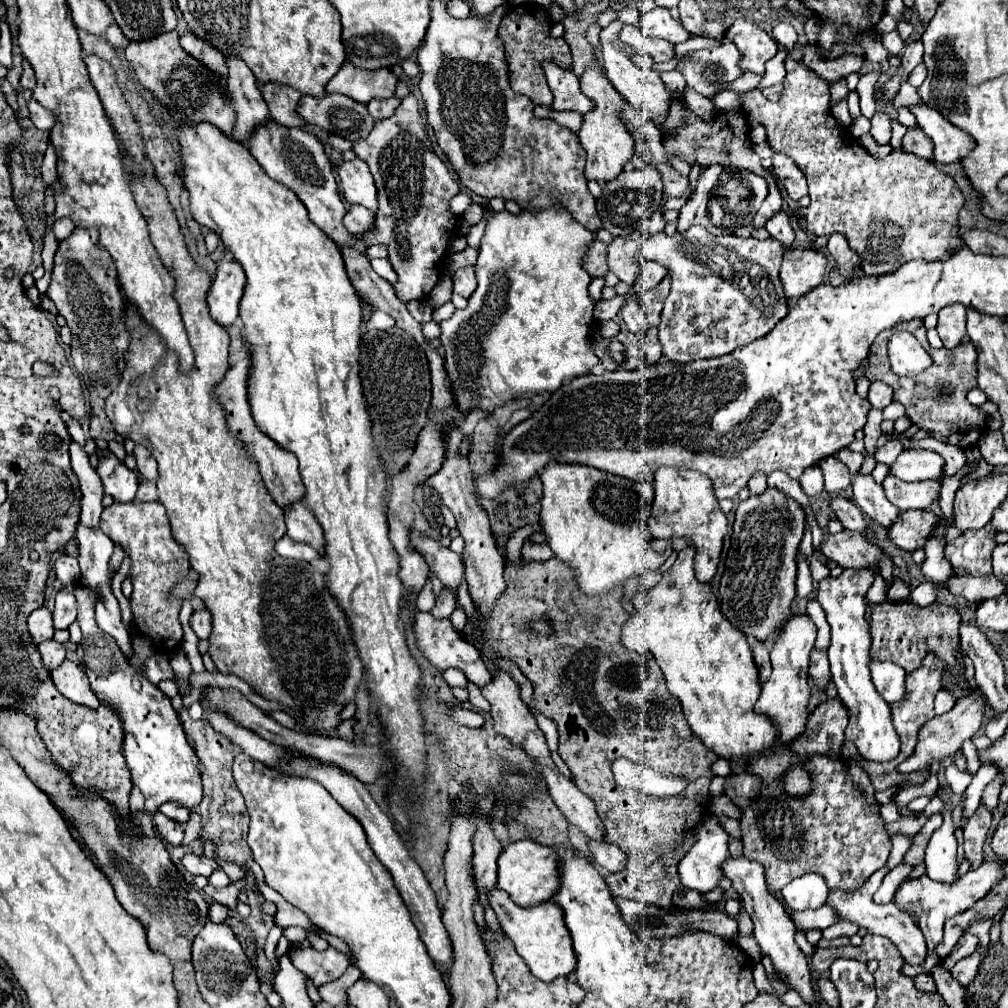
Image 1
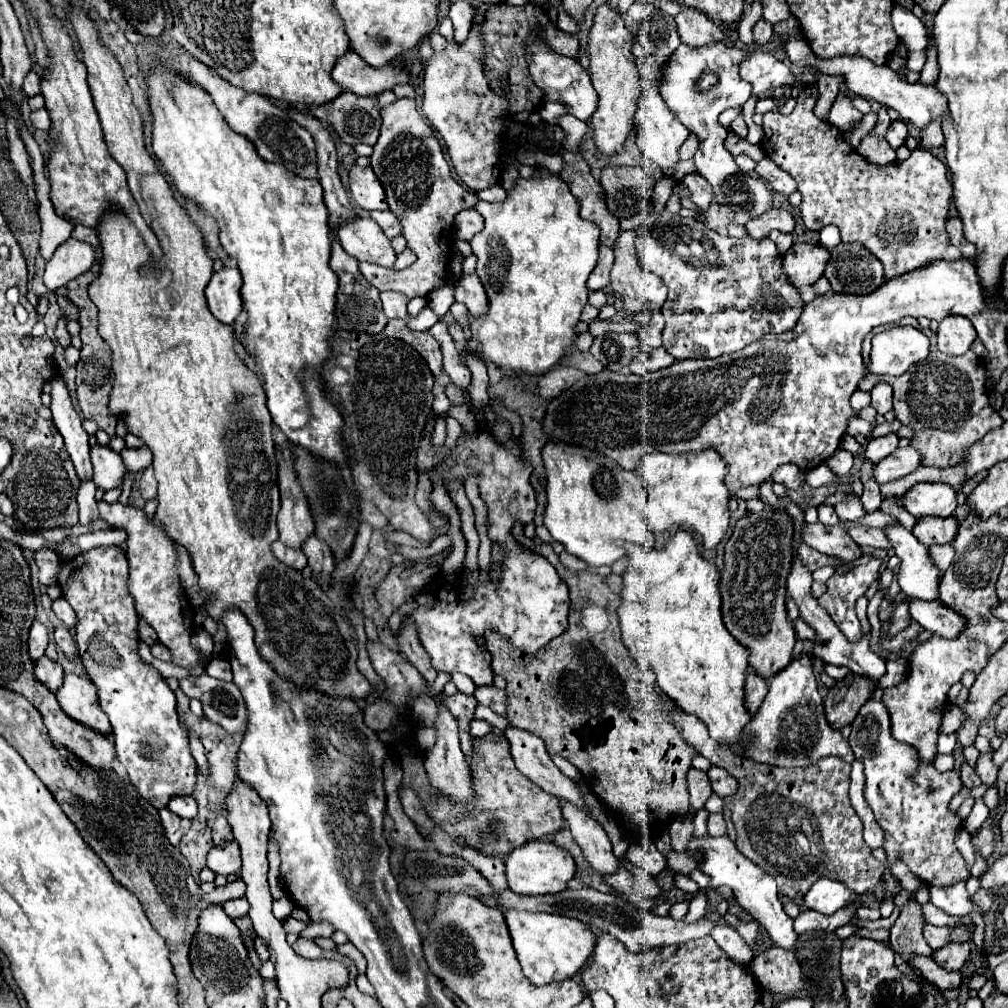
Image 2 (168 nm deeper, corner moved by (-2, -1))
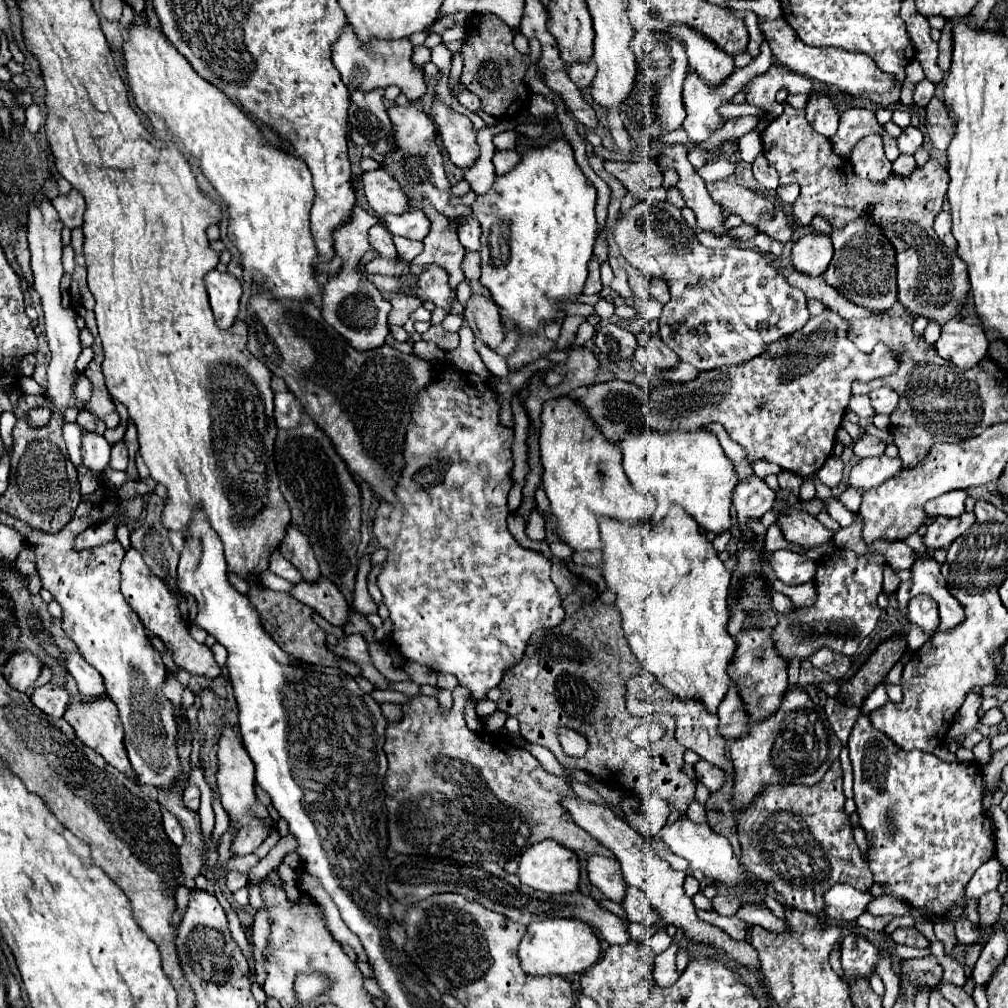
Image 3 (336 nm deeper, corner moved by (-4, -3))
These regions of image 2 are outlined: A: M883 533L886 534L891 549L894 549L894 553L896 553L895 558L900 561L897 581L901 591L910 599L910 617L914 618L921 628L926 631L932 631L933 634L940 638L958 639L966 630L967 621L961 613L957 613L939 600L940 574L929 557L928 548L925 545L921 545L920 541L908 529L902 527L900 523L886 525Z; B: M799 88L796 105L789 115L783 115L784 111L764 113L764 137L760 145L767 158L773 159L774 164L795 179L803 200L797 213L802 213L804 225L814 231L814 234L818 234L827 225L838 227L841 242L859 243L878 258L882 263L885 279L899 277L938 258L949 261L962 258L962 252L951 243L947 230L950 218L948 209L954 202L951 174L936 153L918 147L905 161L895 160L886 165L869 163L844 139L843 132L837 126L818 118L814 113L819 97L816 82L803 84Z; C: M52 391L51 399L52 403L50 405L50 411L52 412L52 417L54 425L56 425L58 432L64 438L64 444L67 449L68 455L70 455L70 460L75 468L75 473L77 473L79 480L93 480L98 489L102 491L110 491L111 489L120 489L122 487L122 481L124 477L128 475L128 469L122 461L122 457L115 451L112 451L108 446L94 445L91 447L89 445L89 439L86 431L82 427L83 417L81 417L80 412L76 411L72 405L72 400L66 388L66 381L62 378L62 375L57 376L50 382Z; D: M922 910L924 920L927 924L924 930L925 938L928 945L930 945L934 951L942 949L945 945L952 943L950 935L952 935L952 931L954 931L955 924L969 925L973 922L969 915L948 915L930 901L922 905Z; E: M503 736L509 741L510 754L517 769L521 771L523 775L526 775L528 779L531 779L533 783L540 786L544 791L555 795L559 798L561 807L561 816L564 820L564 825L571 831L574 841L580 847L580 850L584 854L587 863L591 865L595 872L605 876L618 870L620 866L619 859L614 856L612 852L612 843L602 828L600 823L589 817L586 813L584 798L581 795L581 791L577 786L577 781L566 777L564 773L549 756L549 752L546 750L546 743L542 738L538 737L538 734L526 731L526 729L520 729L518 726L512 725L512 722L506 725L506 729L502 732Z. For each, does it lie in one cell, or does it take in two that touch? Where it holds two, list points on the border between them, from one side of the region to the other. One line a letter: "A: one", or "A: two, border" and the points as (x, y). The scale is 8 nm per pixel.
A: two, border (910, 599), (924, 599), (938, 599)
B: one
C: two, border (91, 447), (89, 449), (89, 457), (93, 479)
D: two, border (927, 924), (930, 923), (935, 926), (951, 925), (953, 927)
E: two, border (560, 799), (563, 797), (585, 810)

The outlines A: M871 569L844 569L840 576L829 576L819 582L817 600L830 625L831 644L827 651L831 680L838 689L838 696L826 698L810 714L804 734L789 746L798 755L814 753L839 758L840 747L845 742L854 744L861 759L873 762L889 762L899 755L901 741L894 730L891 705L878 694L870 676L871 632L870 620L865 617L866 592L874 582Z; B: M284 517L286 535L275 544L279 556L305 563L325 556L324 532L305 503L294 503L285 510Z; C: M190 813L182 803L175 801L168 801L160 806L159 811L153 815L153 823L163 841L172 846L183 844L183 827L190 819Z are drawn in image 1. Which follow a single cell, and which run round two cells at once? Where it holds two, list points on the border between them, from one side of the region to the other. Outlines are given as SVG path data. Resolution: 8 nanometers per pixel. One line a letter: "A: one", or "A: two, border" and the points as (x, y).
A: two, border (839, 696), (839, 699), (848, 710), (848, 720), (844, 730), (844, 739), (846, 741)
B: two, border (286, 535), (292, 539), (309, 544), (319, 555)
C: two, border (159, 811), (171, 818), (183, 824)

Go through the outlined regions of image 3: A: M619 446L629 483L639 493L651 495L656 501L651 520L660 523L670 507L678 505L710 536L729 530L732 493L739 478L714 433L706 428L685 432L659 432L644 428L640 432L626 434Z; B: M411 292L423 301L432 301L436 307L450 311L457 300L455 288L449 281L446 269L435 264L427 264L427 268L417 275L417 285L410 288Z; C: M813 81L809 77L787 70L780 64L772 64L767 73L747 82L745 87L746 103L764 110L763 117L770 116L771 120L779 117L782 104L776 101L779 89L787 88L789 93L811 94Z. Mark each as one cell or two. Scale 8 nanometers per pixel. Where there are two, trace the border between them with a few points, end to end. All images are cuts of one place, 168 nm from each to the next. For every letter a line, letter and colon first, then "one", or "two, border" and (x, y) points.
A: one
B: one
C: one

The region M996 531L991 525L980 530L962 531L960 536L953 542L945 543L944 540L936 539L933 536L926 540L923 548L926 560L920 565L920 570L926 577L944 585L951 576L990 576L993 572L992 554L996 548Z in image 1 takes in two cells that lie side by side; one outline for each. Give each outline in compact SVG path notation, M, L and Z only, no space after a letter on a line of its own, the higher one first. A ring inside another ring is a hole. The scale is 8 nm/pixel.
M991 525L980 530L962 531L953 542L946 543L944 556L950 562L953 576L990 576L992 554L996 548L996 531Z
M933 536L926 540L923 548L926 554L926 560L920 565L920 570L926 577L944 585L951 576L953 571L950 562L944 556L944 540L936 539Z

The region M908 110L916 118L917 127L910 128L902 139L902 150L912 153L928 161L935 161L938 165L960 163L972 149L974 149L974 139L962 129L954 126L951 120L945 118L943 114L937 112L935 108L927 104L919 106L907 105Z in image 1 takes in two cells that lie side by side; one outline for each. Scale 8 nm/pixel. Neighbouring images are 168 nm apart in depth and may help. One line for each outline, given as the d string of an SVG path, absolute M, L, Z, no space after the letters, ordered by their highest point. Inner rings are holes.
M927 104L907 105L916 118L917 127L933 142L933 161L938 165L960 163L972 149L974 139L962 129L954 126L951 120Z
M920 127L910 128L902 139L902 150L933 161L933 142Z

